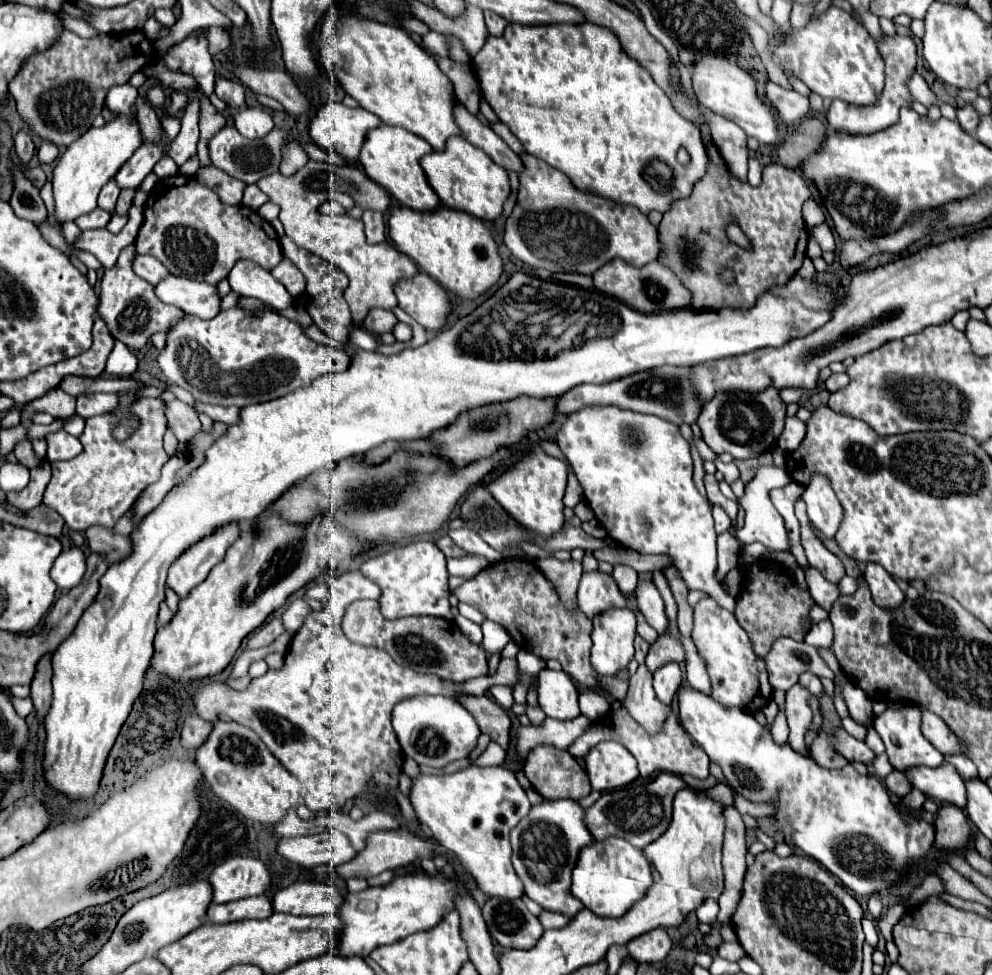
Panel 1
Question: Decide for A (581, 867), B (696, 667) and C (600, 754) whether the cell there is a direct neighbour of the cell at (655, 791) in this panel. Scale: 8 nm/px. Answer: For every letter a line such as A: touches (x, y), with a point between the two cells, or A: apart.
A: touches (623, 840)
B: apart
C: touches (618, 786)

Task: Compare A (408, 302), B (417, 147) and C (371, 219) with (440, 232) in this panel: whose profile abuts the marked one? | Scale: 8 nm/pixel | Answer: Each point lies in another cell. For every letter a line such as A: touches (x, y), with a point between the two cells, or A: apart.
A: touches (434, 280)
B: touches (419, 211)
C: touches (386, 228)

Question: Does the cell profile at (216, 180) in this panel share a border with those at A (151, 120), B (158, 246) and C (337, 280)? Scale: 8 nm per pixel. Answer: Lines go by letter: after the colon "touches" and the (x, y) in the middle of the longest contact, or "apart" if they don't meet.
A: apart
B: touches (215, 193)
C: apart

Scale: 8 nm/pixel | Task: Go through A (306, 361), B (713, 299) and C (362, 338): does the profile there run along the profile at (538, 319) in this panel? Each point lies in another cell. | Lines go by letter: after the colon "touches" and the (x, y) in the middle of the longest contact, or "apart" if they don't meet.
A: touches (299, 388)
B: touches (744, 308)
C: touches (359, 346)

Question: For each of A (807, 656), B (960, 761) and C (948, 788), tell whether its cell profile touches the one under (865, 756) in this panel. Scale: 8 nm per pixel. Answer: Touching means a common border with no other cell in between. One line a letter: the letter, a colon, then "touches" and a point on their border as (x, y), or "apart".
A: apart
B: apart
C: apart

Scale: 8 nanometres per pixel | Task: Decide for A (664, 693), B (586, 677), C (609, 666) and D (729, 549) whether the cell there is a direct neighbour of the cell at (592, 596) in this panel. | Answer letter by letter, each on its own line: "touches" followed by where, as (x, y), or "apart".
A: apart
B: touches (582, 612)
C: touches (608, 609)
D: apart

